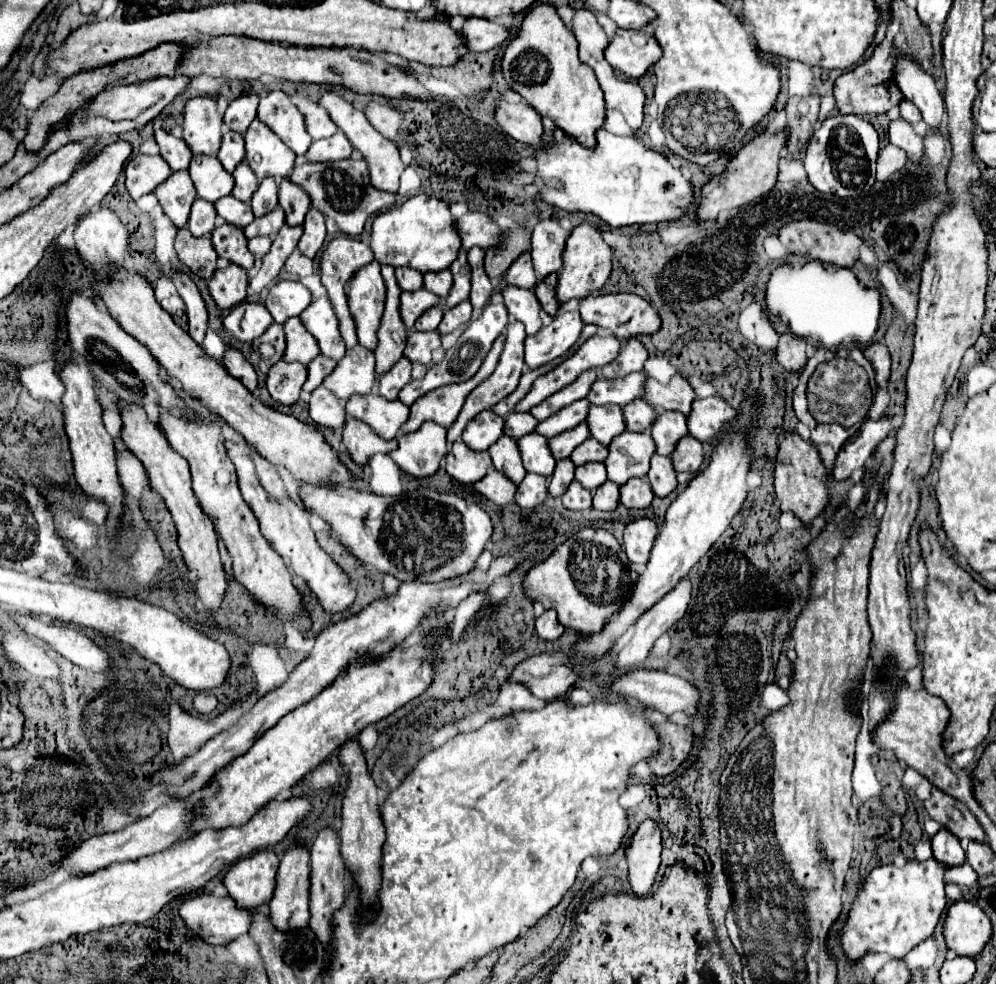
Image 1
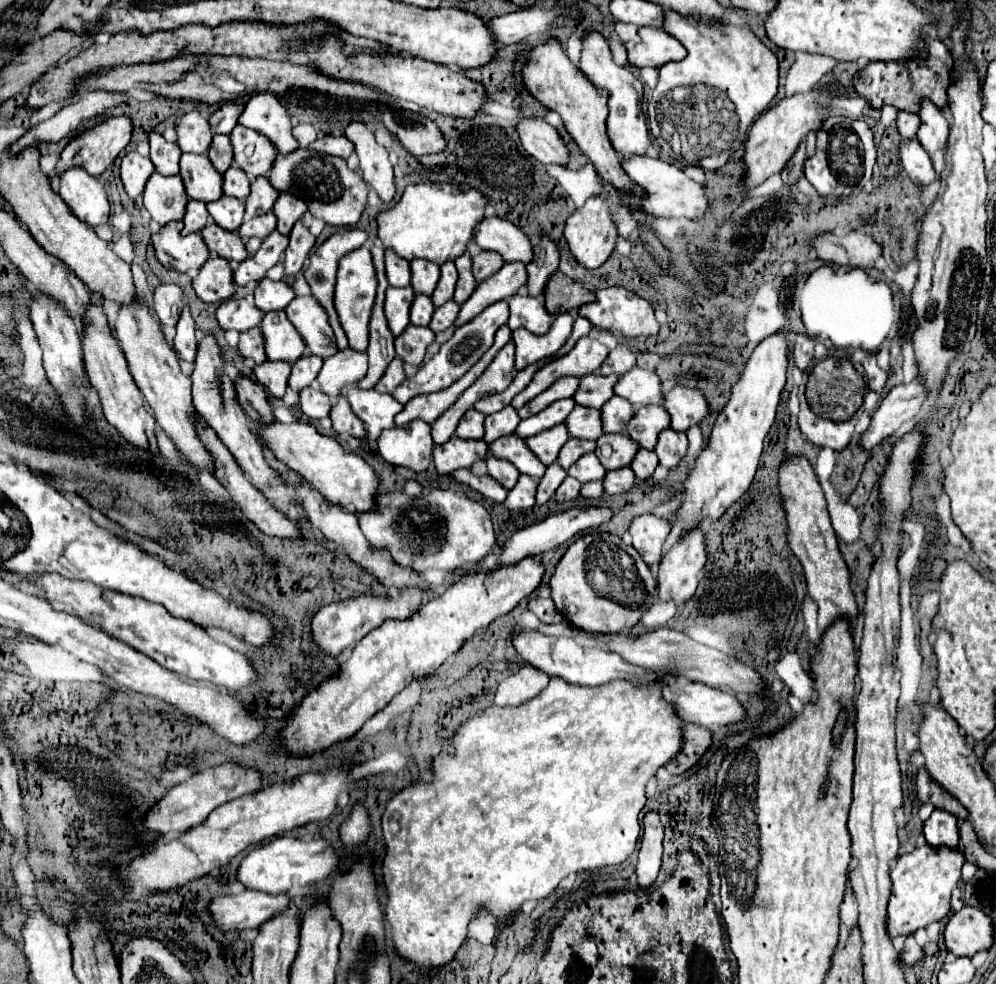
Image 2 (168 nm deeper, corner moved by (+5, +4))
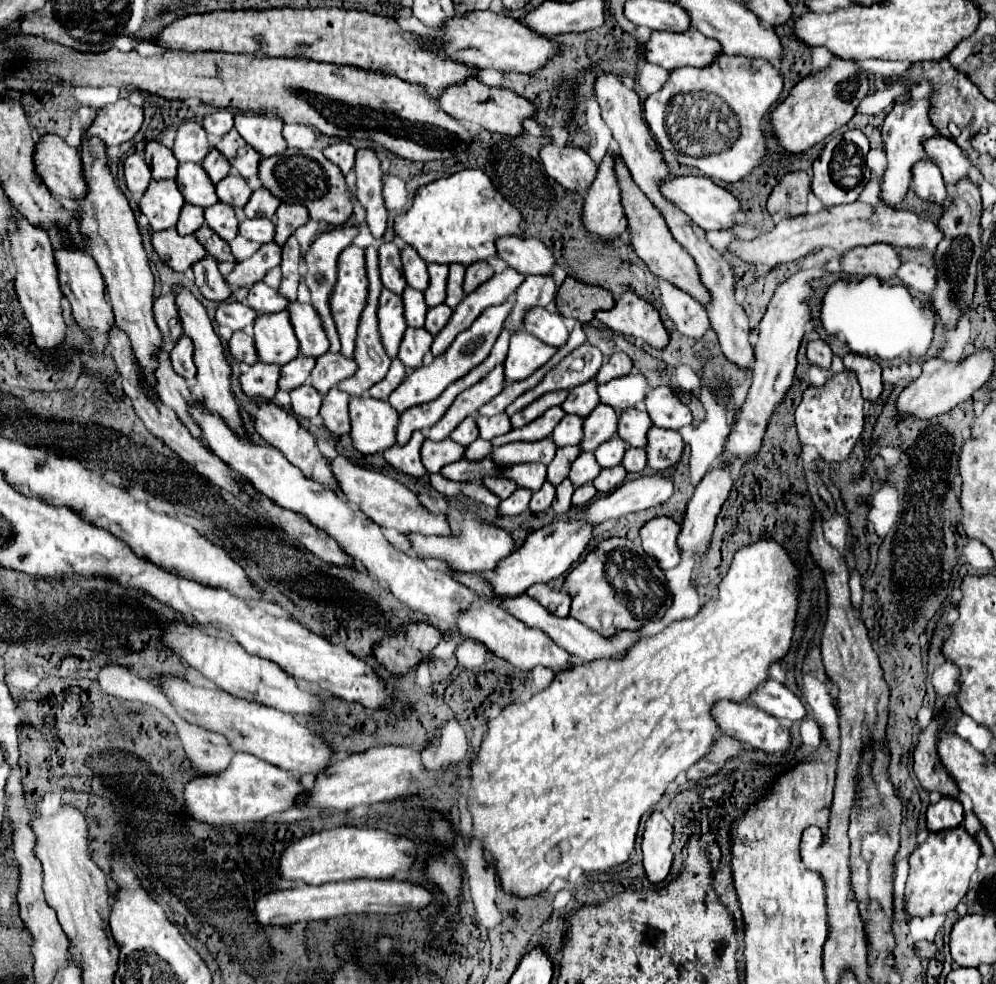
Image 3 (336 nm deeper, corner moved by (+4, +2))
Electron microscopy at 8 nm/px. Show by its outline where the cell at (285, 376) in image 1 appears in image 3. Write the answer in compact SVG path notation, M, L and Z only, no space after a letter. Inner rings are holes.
M256 362L254 366L250 366L250 370L240 376L244 394L262 400L272 400L274 394L278 392L280 370L282 368L278 364L266 364L266 362Z

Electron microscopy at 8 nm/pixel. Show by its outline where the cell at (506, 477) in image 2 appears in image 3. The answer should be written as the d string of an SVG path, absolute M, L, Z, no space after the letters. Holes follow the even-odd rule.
M484 478L482 482L484 482L484 486L488 486L496 496L500 496L502 500L508 498L508 496L518 488L516 482L508 480L508 478Z

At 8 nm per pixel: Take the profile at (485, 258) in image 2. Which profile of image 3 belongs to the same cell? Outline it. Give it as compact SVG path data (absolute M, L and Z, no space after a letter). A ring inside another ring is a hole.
M486 260L470 264L466 268L466 278L464 278L464 290L466 290L466 294L472 292L472 290L476 290L488 278L492 278L492 274L494 274L494 268Z

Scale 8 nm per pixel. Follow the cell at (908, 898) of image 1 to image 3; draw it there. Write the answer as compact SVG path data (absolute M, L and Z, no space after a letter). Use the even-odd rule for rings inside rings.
M962 828L930 834L924 844L920 844L914 854L910 854L910 874L904 890L906 914L910 918L924 918L932 914L948 914L958 906L958 902L968 892L970 876L976 872L976 862L980 858L978 842Z

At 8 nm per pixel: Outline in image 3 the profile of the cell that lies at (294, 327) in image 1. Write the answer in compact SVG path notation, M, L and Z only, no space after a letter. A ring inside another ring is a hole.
M288 310L258 316L254 322L254 344L260 362L284 366L296 358L300 350L288 318Z

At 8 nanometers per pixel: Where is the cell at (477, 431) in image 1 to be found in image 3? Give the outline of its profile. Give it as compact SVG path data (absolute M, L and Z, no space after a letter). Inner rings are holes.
M468 416L462 420L462 424L450 434L450 438L462 446L468 446L472 444L476 438L478 438L478 426L474 422L474 416Z

